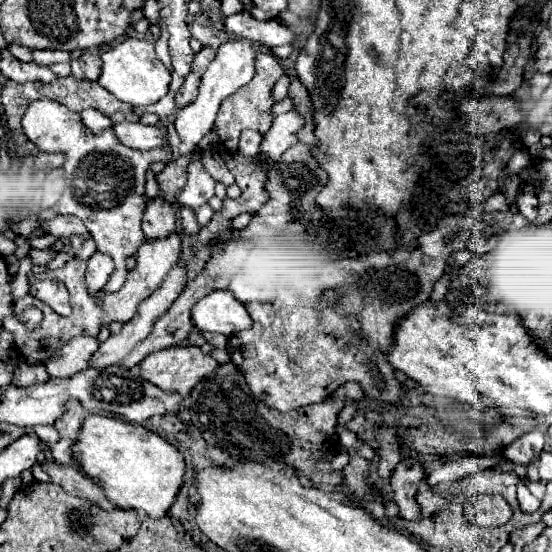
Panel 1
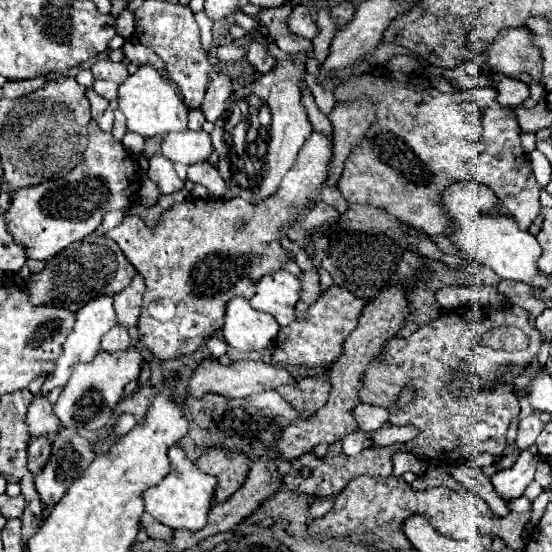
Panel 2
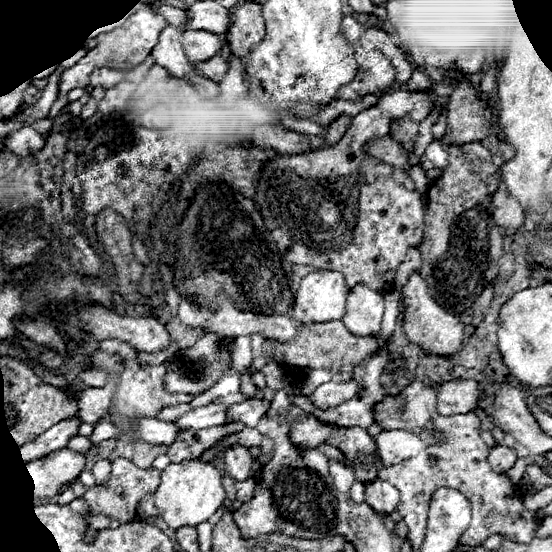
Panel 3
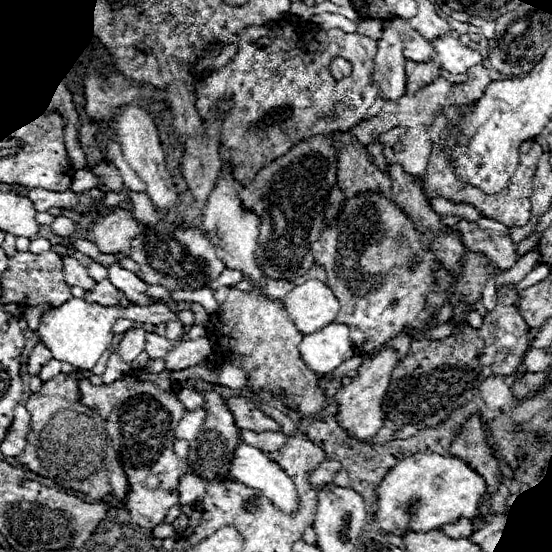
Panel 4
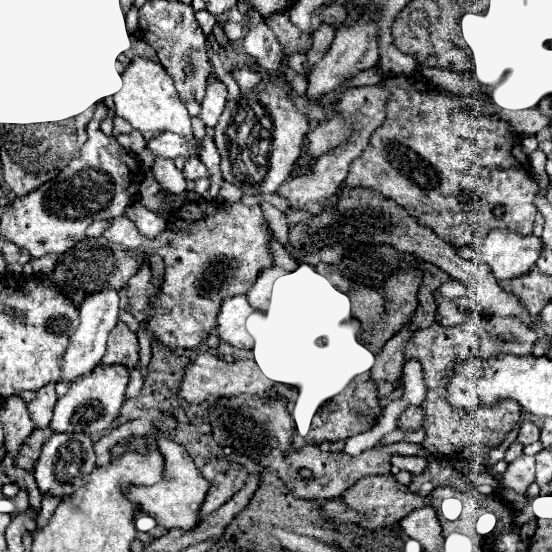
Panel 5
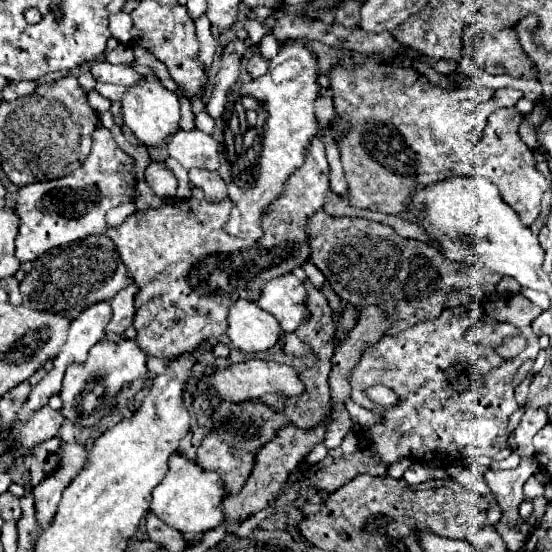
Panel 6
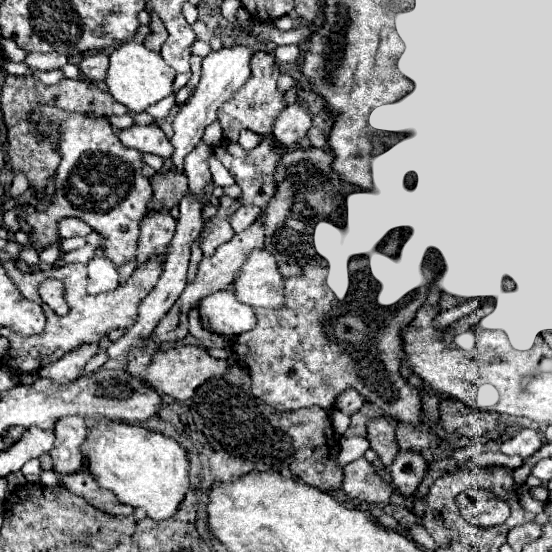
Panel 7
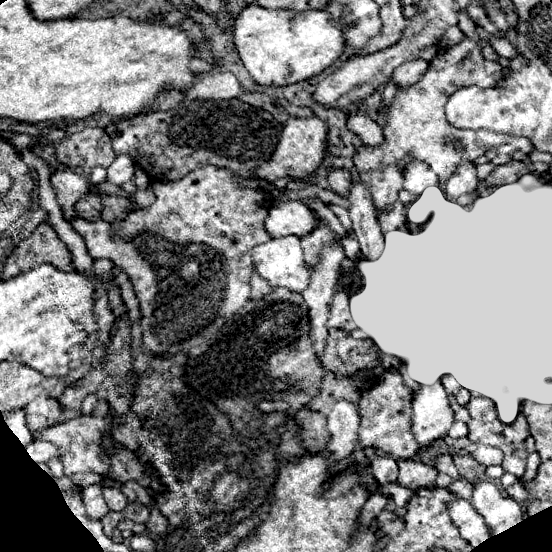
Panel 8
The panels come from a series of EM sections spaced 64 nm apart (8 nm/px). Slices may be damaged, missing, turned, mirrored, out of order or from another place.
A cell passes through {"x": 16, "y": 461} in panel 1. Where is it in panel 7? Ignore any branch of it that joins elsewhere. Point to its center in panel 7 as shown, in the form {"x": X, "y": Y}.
{"x": 36, "y": 442}

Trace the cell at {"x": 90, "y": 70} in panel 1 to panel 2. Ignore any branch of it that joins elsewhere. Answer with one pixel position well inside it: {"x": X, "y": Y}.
{"x": 107, "y": 70}

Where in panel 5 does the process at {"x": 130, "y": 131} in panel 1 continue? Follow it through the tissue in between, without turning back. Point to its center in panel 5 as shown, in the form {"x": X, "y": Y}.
{"x": 168, "y": 145}

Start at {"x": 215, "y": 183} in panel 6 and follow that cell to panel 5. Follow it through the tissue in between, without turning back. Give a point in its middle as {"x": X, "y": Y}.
{"x": 193, "y": 170}

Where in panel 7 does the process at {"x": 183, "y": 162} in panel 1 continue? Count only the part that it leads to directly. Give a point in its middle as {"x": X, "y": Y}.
{"x": 169, "y": 188}

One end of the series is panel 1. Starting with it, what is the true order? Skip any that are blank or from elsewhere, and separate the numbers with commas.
1, 7, 8, 3, 4, 5, 2, 6

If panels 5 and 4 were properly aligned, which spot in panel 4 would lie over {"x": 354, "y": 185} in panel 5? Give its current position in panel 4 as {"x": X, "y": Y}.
{"x": 255, "y": 186}

